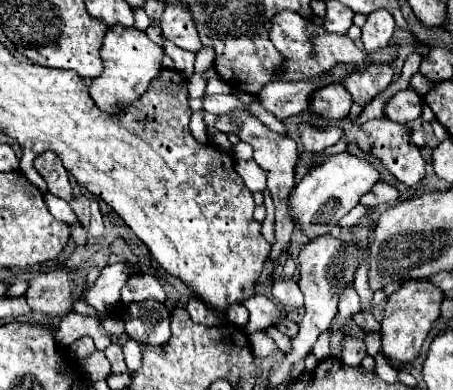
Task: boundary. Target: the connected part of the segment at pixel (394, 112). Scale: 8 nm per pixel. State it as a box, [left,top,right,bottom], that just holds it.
[384,90,422,122]

